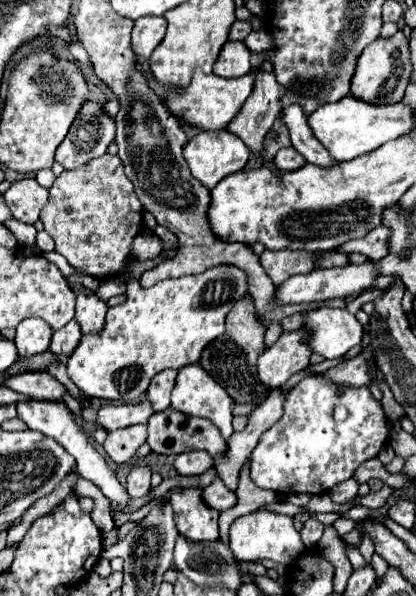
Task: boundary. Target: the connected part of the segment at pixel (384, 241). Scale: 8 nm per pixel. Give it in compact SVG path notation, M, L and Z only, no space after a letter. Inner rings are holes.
M380 225L380 229L374 229L372 233L368 233L368 237L364 239L356 239L356 241L350 241L348 245L342 245L340 251L344 253L350 253L350 251L356 251L356 253L362 253L366 255L368 259L372 261L380 261L382 257L388 255L388 237L390 237L390 229L386 229L384 225Z

